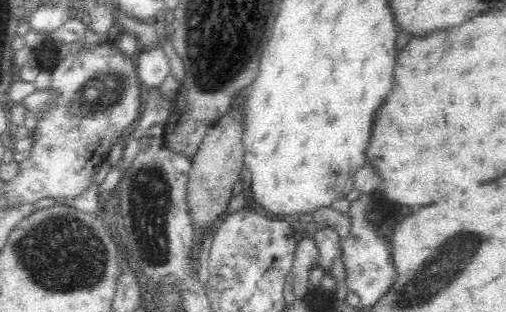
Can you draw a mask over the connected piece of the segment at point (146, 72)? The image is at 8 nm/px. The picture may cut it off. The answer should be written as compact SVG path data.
M161 46L151 50L141 50L136 54L136 66L139 79L143 82L144 90L160 86L170 74L170 59Z

